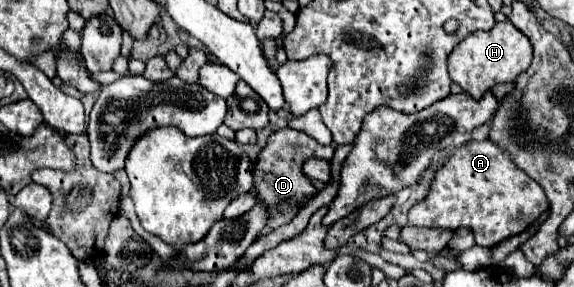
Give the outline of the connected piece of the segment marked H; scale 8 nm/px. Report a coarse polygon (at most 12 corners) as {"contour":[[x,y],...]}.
{"contour":[[511,22],[469,34],[447,58],[475,100],[533,58]]}

